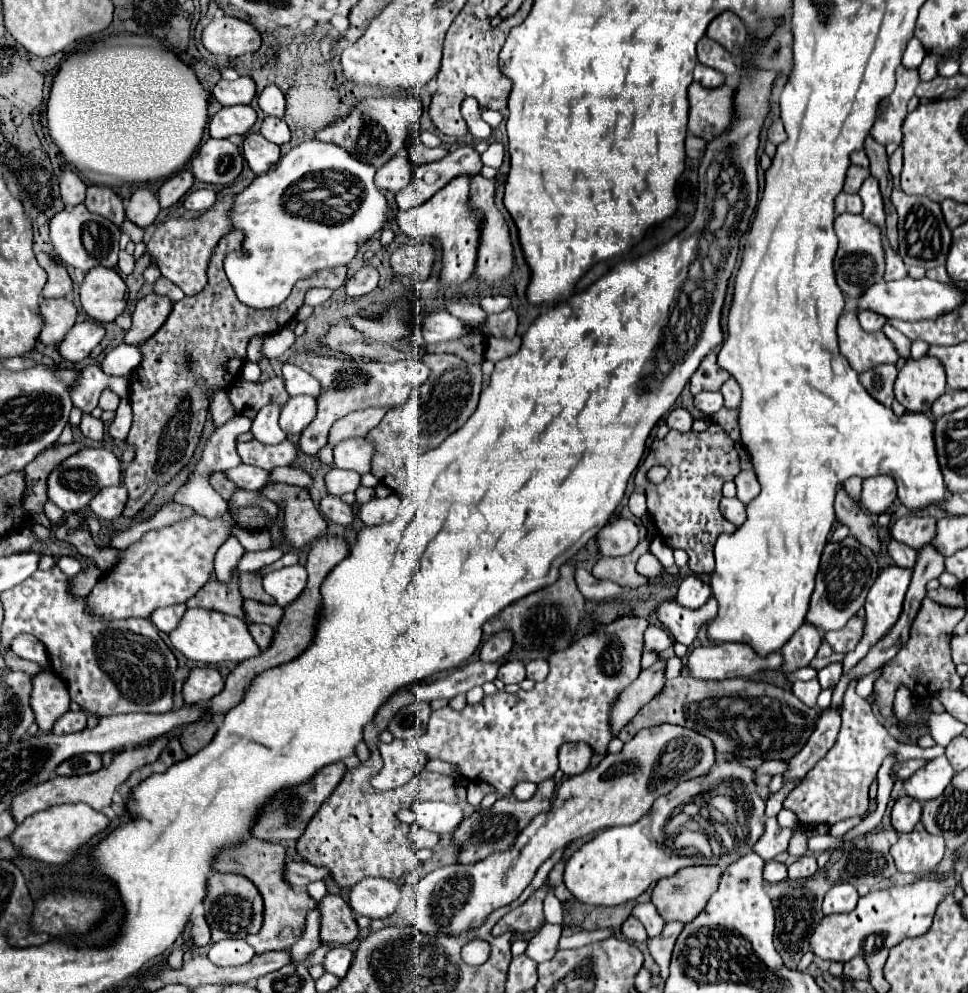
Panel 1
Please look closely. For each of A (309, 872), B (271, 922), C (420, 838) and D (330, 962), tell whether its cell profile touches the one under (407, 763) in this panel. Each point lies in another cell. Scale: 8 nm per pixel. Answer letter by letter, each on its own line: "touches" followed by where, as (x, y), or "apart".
A: apart
B: apart
C: apart
D: apart

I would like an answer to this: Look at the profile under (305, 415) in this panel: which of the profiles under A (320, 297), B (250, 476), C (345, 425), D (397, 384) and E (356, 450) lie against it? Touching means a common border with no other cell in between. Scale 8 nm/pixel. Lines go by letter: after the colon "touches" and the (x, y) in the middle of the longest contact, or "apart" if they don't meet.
A: apart
B: apart
C: apart
D: touches (313, 418)
E: apart

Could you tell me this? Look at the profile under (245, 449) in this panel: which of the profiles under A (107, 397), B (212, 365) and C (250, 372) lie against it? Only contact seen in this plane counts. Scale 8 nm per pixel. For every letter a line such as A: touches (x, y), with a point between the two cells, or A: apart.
A: apart
B: apart
C: apart

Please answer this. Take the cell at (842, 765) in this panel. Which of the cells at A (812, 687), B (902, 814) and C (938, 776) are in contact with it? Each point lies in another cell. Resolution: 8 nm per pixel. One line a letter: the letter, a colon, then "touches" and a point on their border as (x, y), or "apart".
A: apart
B: apart
C: touches (936, 757)

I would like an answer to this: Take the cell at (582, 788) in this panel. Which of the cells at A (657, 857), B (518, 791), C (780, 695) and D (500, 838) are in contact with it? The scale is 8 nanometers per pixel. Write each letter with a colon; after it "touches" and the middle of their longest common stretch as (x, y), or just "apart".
A: touches (660, 796)
B: apart
C: touches (680, 726)
D: touches (514, 839)

